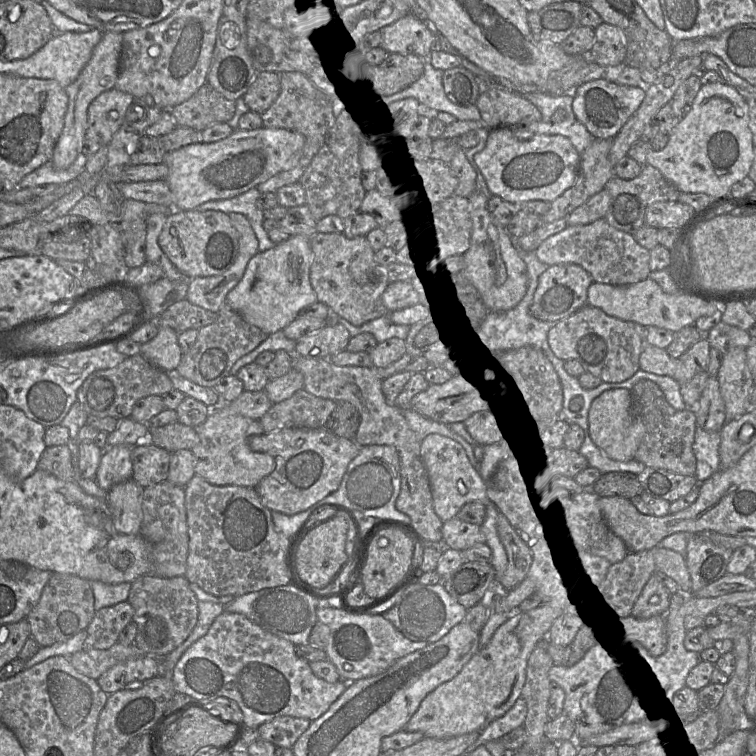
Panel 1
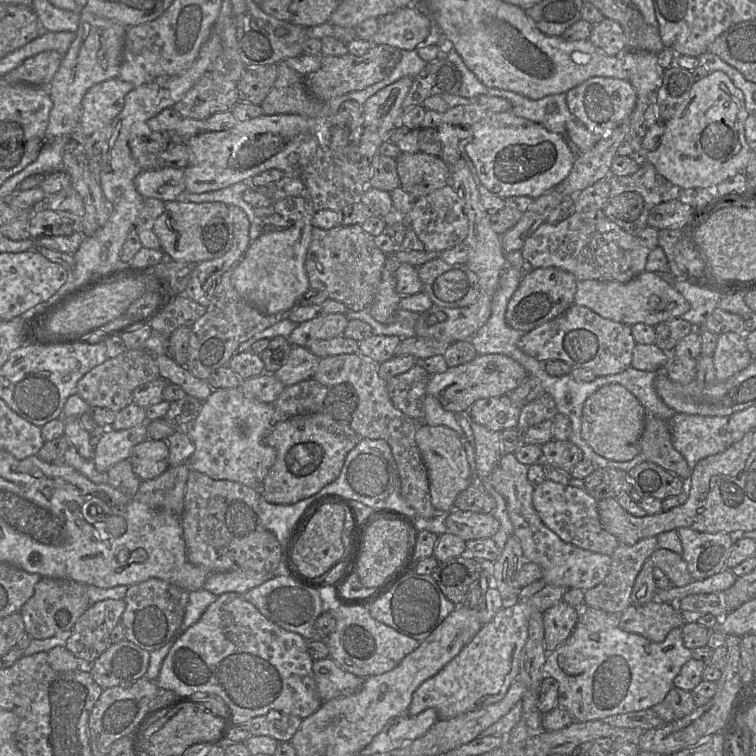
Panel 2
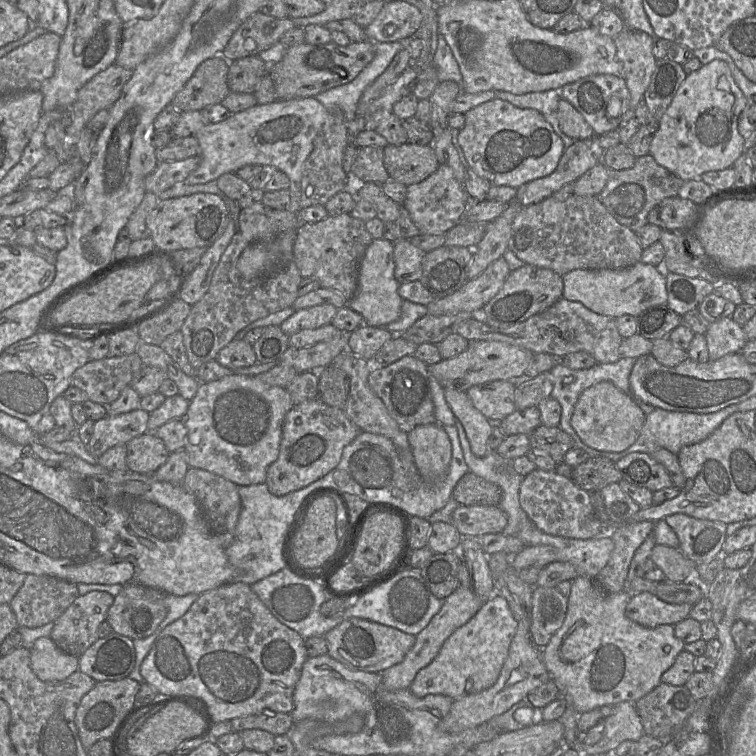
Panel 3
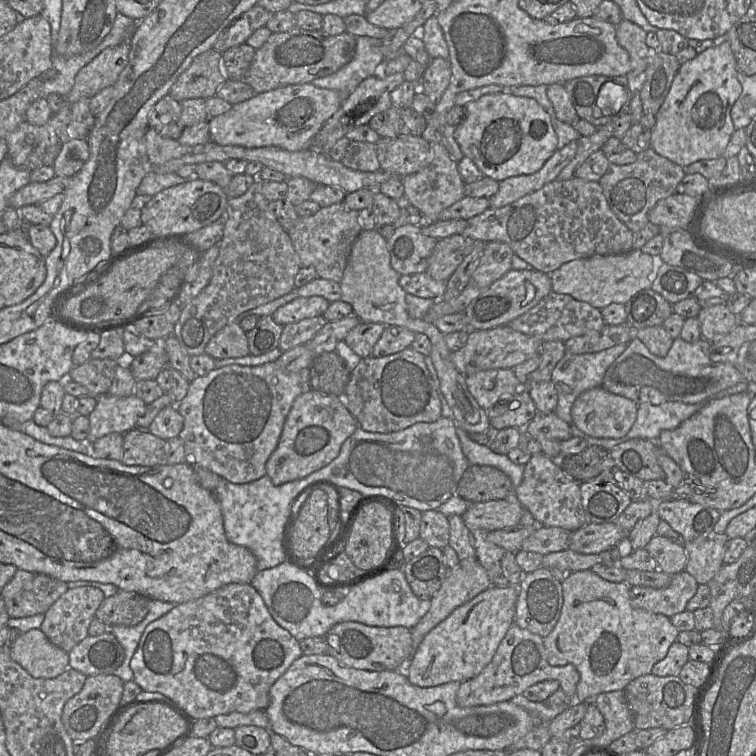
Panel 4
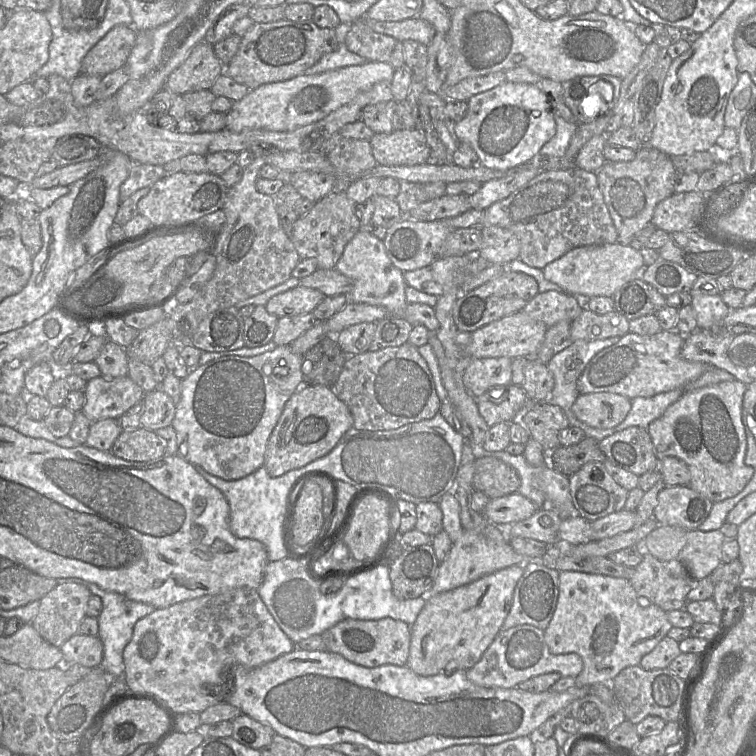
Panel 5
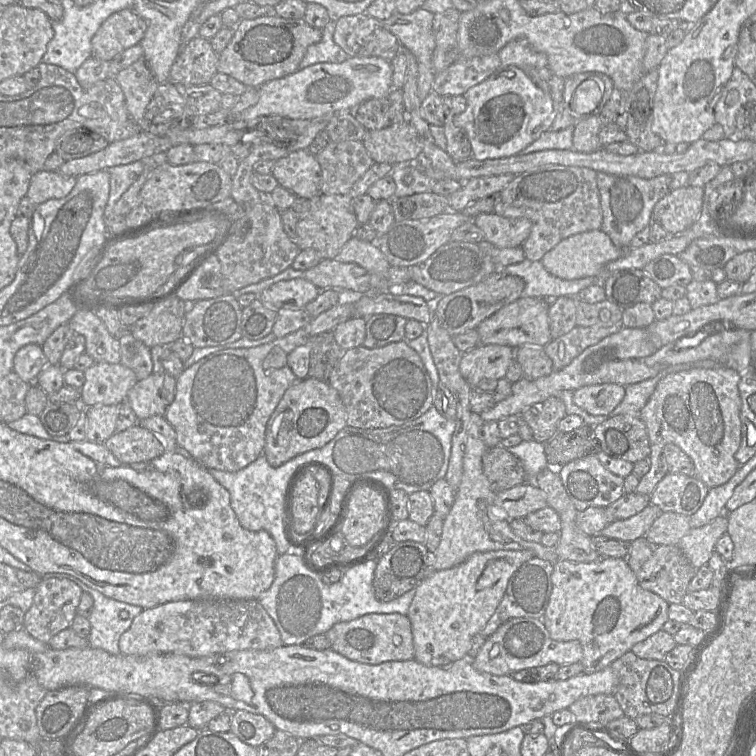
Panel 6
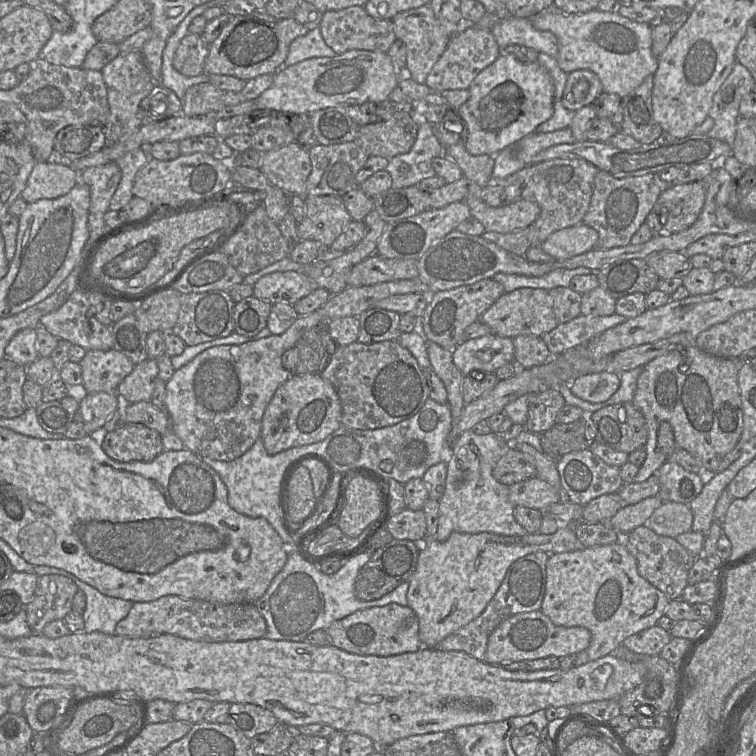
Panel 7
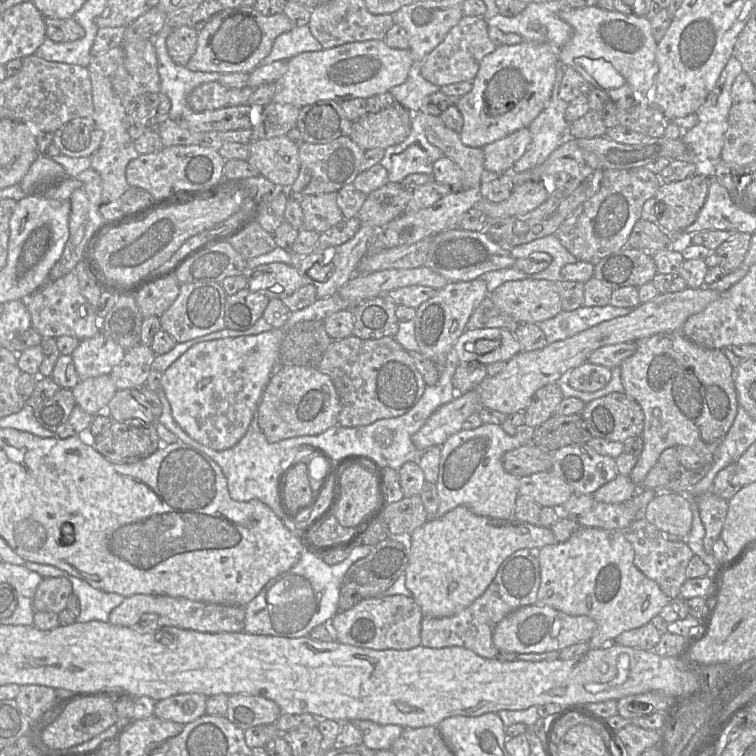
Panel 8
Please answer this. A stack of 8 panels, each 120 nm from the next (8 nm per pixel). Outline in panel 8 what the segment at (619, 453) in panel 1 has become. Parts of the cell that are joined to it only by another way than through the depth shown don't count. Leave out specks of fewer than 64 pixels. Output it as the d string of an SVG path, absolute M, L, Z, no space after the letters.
M585 362L571 370L565 380L576 390L595 392L604 388L611 377L612 371L610 368Z

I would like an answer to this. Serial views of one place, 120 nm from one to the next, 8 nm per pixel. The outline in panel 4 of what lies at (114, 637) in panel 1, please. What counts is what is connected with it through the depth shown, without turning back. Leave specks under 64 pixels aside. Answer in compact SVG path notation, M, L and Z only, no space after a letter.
M81 586L69 588L52 606L44 613L44 620L40 630L55 646L67 653L88 635L88 627L102 601L105 599L103 592L95 587Z

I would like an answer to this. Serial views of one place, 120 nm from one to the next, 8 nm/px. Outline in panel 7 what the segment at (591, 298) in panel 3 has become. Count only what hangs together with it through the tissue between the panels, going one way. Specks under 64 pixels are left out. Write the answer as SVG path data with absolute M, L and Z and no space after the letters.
M583 223L553 232L541 245L555 260L565 260L597 249L598 232Z

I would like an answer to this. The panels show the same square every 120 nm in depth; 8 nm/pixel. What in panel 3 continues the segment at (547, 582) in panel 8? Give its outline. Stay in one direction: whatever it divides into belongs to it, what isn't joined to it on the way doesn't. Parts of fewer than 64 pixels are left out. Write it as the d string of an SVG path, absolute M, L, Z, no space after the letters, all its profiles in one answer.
M585 575L572 580L565 620L541 653L551 679L560 690L560 696L577 713L613 706L623 701L635 703L661 683L662 674L684 650L685 643L675 635L673 625L647 628L627 618L625 610L632 594L627 590L609 593L595 579Z

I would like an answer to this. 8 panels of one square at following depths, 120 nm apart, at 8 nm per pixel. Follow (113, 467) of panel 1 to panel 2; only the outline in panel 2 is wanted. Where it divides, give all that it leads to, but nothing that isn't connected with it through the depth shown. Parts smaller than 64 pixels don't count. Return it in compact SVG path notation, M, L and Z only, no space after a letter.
M140 425L126 430L106 429L94 447L95 468L106 473L118 462L127 460L134 446L148 438L147 426Z

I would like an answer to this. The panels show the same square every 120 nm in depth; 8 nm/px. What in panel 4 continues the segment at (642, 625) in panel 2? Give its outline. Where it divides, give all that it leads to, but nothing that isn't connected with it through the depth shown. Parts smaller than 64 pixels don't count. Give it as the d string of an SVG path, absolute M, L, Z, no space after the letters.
M687 571L671 575L670 584L661 589L632 586L630 600L635 608L671 617L686 610L688 601L695 595L698 582Z

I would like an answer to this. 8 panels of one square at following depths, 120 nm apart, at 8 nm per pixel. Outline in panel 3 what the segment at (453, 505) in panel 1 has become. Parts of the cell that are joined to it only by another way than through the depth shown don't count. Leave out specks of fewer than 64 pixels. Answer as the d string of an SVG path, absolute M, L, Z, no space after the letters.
M439 424L417 426L408 433L414 463L425 481L443 480L452 458L448 434Z

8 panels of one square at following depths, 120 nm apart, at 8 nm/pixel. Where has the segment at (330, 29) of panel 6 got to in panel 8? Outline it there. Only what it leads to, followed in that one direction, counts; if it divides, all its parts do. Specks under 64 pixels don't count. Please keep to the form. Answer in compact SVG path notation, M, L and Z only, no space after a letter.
M308 25L295 26L275 39L271 52L263 60L263 64L270 64L278 60L289 60L300 53L322 49L324 48L312 35Z

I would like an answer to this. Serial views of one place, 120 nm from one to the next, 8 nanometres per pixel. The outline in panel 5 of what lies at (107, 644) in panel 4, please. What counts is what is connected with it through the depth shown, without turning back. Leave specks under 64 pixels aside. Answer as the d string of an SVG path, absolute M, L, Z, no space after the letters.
M77 633L59 648L66 664L96 668L101 665L103 660L103 643L98 636Z

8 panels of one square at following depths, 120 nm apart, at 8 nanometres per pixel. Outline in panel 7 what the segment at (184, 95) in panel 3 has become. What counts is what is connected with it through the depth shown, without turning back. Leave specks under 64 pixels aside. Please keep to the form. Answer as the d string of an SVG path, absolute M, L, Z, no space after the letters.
M188 33L179 44L174 58L174 68L184 76L194 77L204 73L209 45L201 35Z

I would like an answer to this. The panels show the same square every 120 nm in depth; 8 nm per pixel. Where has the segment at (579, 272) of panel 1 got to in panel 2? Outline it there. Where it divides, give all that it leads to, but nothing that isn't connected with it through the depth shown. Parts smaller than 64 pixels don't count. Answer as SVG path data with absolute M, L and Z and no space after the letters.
M557 267L534 268L523 275L507 305L505 320L510 327L528 332L572 306L576 290L577 280L570 272Z

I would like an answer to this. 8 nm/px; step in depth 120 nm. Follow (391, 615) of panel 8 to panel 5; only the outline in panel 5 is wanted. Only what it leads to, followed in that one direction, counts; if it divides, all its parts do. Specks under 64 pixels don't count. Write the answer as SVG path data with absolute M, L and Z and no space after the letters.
M344 619L321 634L327 650L340 654L348 661L368 668L382 665L405 666L410 651L411 626L401 620Z

